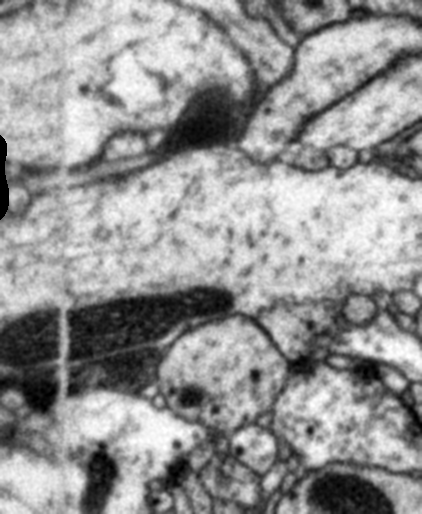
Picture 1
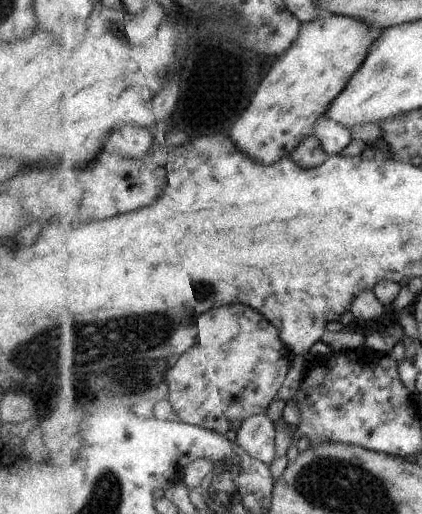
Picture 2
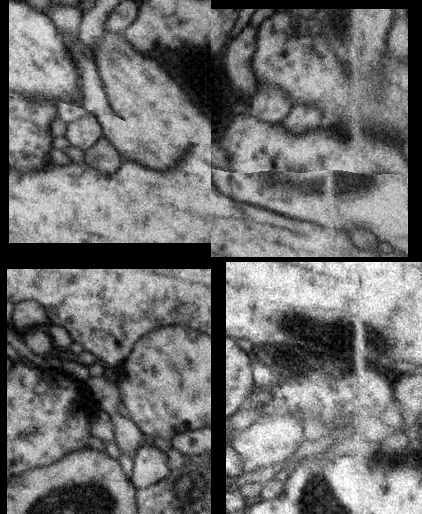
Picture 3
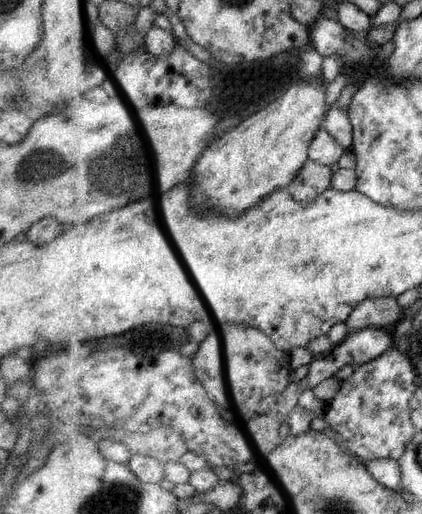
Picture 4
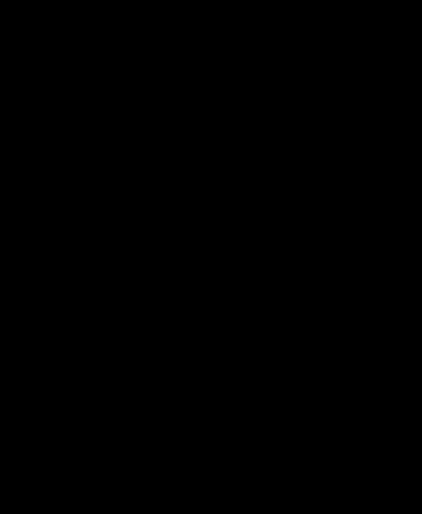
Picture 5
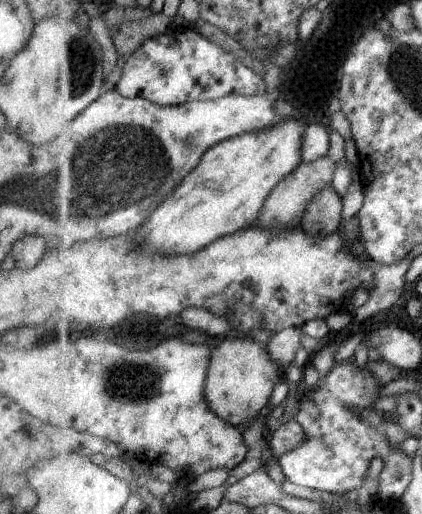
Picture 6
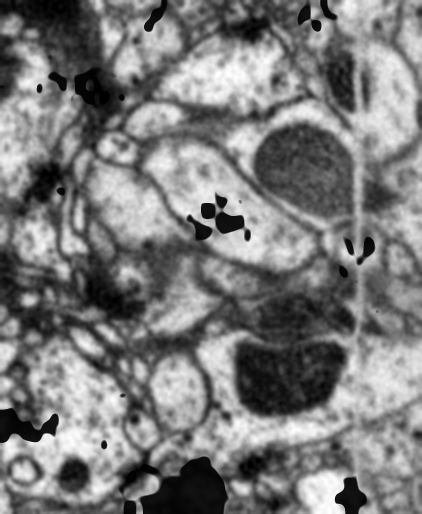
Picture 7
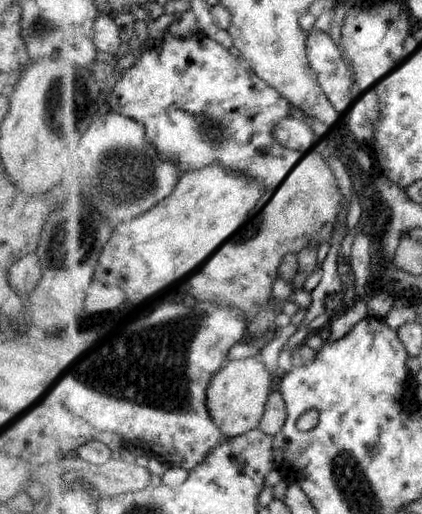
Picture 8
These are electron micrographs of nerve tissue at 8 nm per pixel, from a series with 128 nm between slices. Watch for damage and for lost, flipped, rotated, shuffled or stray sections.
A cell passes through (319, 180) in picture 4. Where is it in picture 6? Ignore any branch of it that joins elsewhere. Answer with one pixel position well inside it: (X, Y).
(324, 216)

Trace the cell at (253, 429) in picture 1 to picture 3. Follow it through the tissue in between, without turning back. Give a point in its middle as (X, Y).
(149, 465)

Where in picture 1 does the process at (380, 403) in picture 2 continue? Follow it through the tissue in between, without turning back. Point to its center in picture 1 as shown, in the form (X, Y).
(328, 415)

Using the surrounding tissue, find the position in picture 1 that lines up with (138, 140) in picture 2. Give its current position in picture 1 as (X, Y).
(135, 128)

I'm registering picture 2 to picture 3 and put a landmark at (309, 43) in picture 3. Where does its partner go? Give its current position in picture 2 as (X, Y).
(113, 45)

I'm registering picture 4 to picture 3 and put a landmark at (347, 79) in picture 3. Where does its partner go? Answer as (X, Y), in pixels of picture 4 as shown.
(86, 63)

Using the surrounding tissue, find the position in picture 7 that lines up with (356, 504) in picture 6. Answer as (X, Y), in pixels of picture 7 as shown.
(65, 504)

